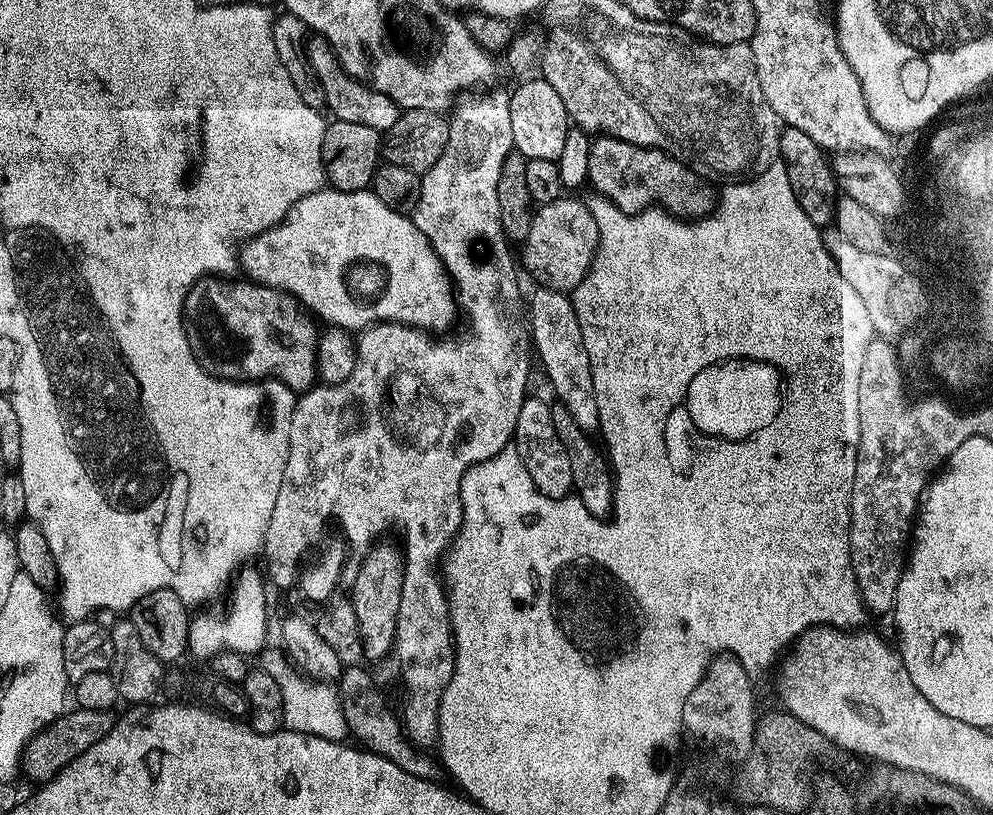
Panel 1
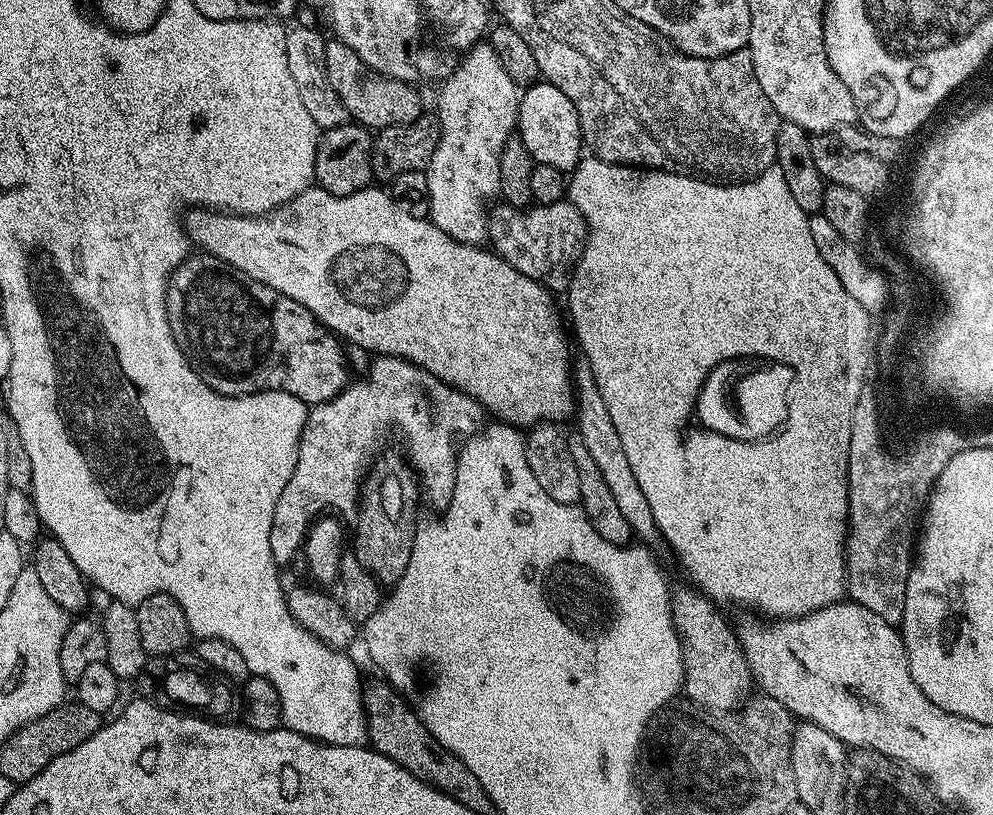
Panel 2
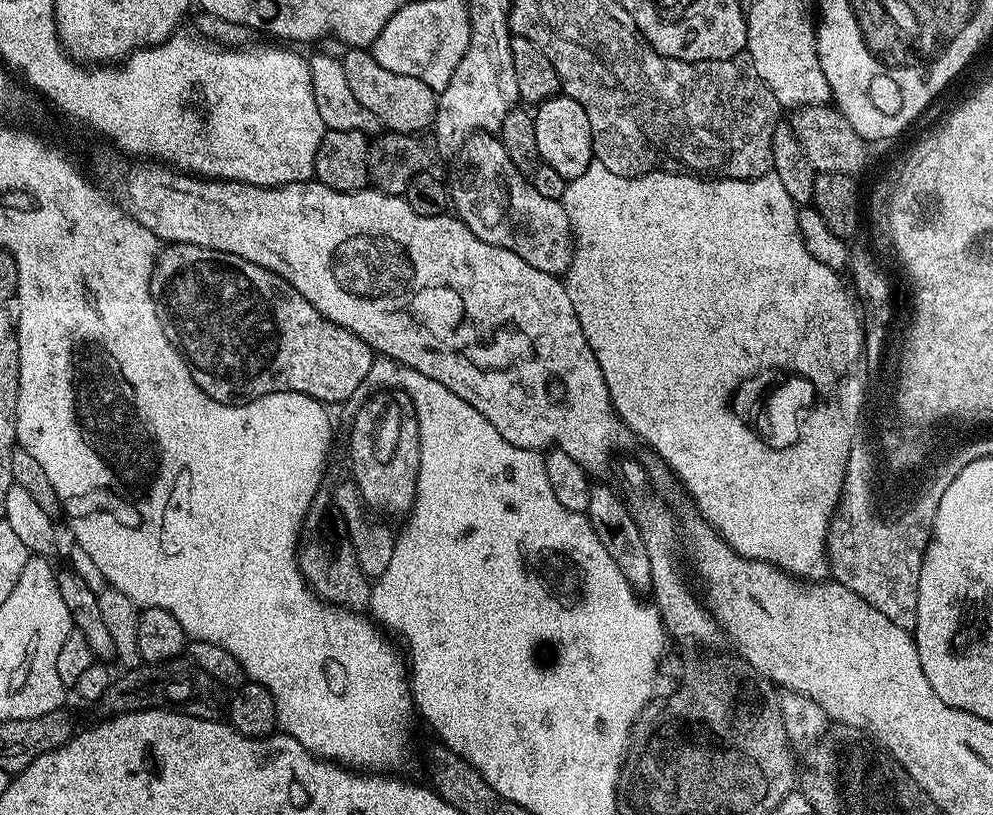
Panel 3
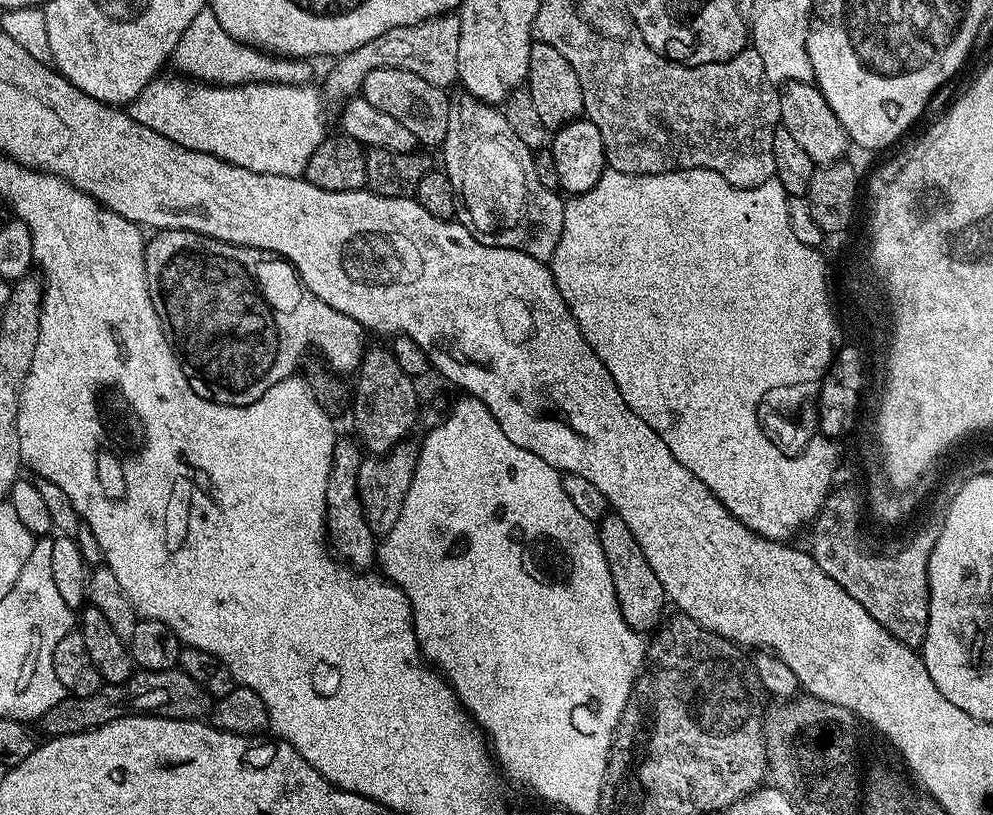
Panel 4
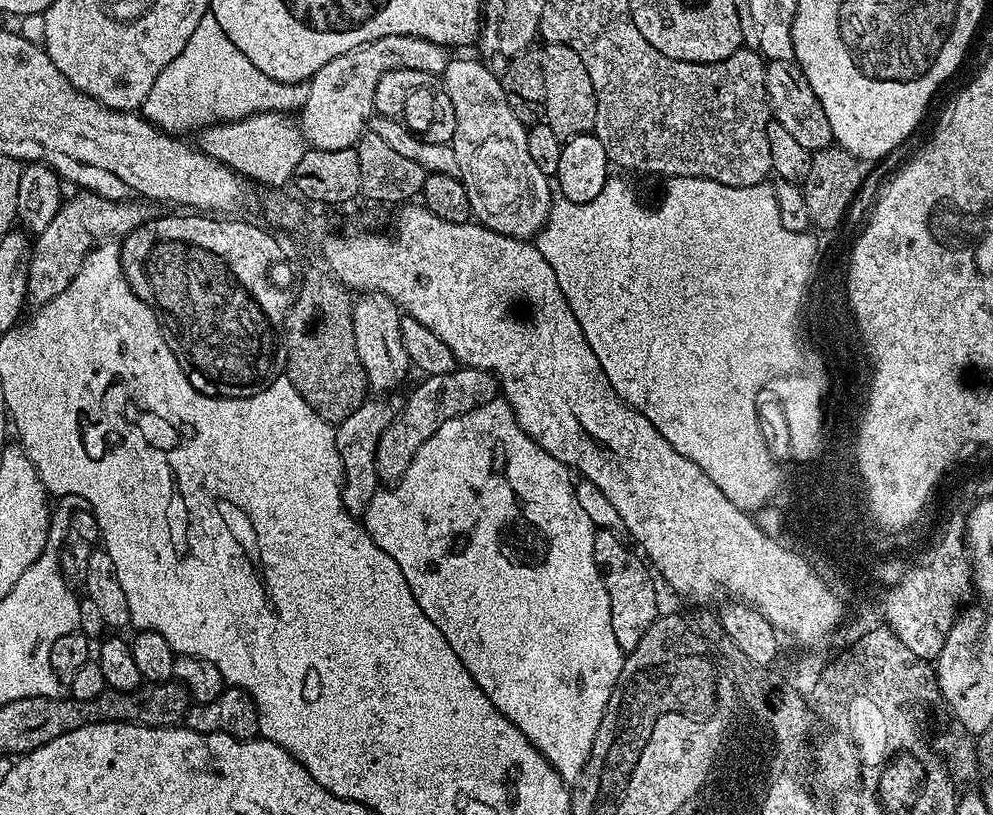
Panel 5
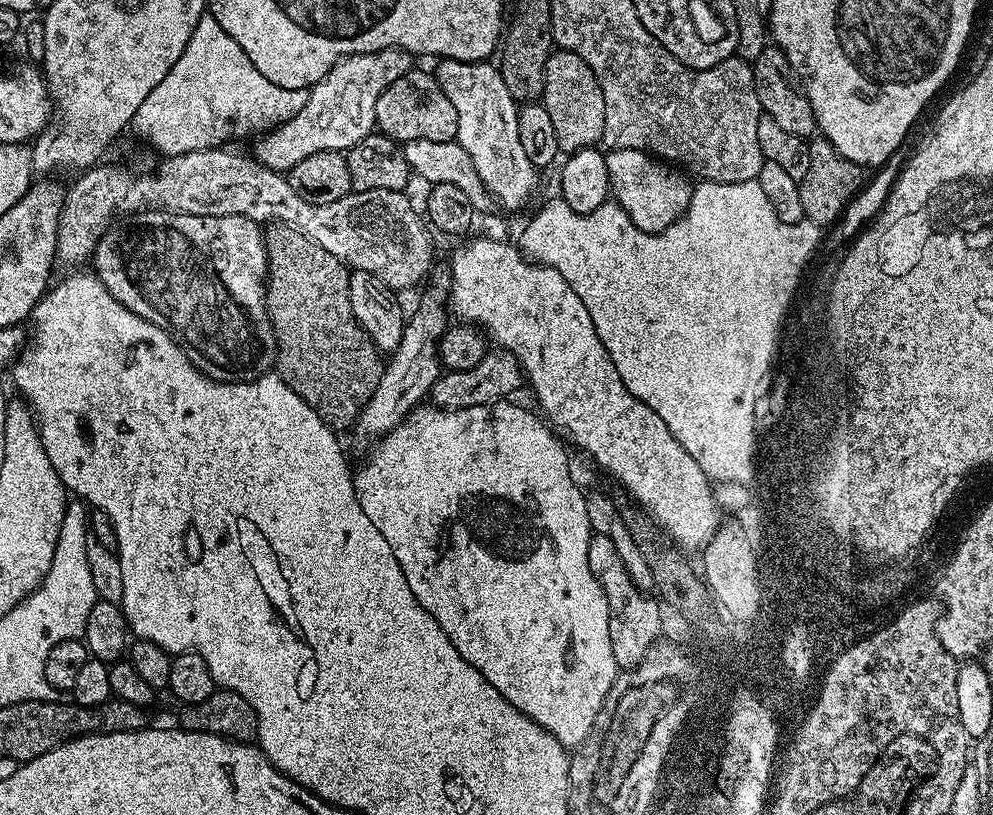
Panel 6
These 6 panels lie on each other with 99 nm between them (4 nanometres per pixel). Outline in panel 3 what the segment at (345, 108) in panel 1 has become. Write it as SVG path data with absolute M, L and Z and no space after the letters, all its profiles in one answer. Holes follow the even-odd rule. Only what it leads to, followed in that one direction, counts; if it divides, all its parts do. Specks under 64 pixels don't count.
M348 48L342 56L346 82L350 86L350 94L370 110L370 114L378 114L381 125L390 132L410 132L424 134L435 125L436 102L438 93L426 82L406 74L394 74L394 70L386 70L378 66L371 51L363 48Z

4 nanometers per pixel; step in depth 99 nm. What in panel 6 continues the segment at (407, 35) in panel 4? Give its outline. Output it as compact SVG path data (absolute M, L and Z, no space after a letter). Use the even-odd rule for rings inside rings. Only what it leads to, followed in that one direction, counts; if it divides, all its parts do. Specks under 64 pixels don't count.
M382 48L377 52L359 52L344 57L328 71L326 76L312 85L306 98L306 106L302 106L302 110L298 110L294 118L263 133L261 140L264 141L257 146L256 152L254 151L255 159L270 170L287 174L294 166L298 166L298 162L302 162L302 158L310 158L310 154L344 152L353 148L362 138L373 135L376 128L378 98L382 98L384 91L394 82L398 82L402 74L413 71L412 60L414 60L413 53L407 52L405 48Z

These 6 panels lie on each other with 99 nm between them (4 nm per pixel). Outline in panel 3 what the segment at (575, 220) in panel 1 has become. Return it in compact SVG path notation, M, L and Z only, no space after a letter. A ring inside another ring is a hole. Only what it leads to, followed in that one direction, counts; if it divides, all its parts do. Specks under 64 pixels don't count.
M475 132L460 148L458 160L464 163L469 178L476 183L451 189L450 204L461 222L482 238L482 242L518 254L518 258L530 262L534 270L563 277L572 261L574 247L570 218L566 218L563 203L554 198L542 198L542 194L534 190L531 179L516 171L499 135Z

